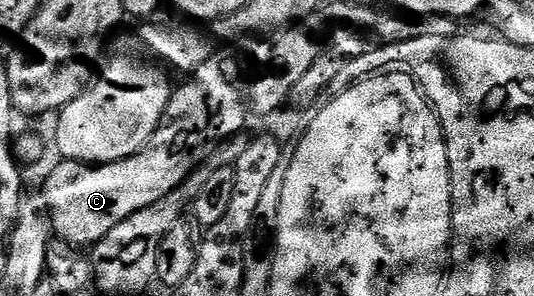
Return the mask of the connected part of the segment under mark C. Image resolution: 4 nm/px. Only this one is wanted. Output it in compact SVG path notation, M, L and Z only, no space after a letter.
M245 37L240 40L241 52L214 50L199 69L188 76L181 88L174 90L169 97L169 104L163 113L160 125L147 141L145 148L126 159L114 163L90 165L72 161L58 162L58 167L45 179L44 210L49 216L51 231L60 242L78 249L89 249L97 244L115 225L127 221L135 213L155 205L159 197L167 197L171 189L185 182L185 178L223 143L229 142L234 135L240 135L245 128L245 107L247 111L247 91L241 88L241 63L248 59L269 59L271 47L267 42L260 43L260 38Z

